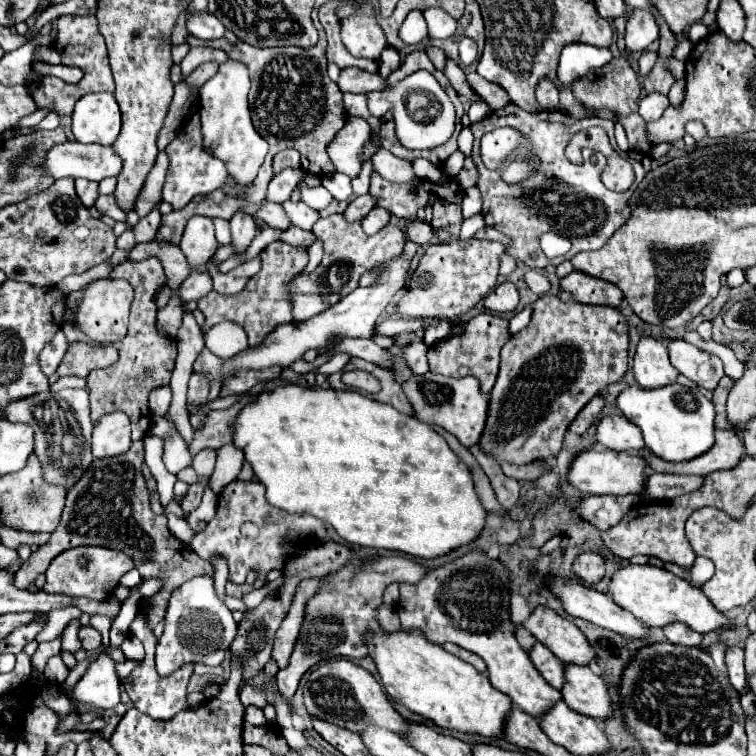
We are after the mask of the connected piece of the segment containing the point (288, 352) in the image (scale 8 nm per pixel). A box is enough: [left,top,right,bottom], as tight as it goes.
[196,241,418,382]

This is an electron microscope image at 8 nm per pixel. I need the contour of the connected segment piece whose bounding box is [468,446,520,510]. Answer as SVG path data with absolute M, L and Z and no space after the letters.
M472 446L472 448L468 448L468 450L474 454L474 458L478 460L480 468L482 468L484 474L488 476L488 480L490 480L494 492L496 492L498 502L500 502L506 510L514 508L514 506L518 504L518 500L520 500L520 486L518 486L518 482L512 480L512 478L508 478L508 476L504 476L504 472L500 470L500 464L496 464L496 460L484 456L484 452L480 452L480 448Z

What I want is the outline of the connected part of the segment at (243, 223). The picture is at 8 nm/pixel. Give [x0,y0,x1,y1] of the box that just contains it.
[230,212,256,256]

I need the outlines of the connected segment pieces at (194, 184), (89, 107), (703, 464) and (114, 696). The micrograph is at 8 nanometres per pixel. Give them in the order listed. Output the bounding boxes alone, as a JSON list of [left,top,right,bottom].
[[164,114,228,210],[72,94,120,146],[646,430,746,476],[74,654,120,710]]

